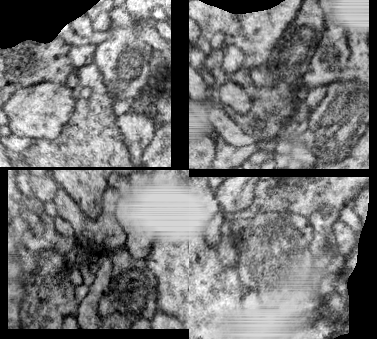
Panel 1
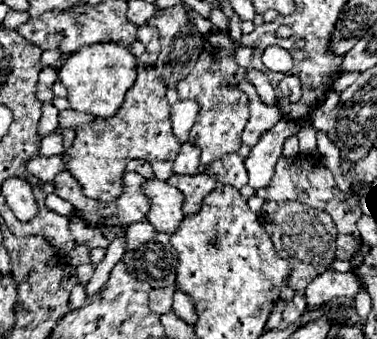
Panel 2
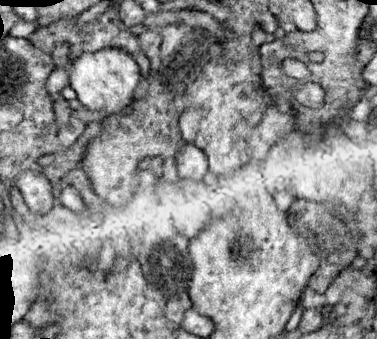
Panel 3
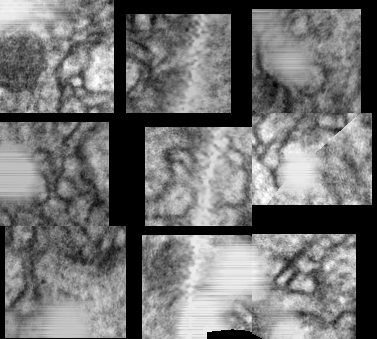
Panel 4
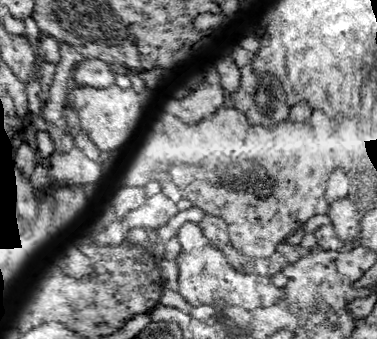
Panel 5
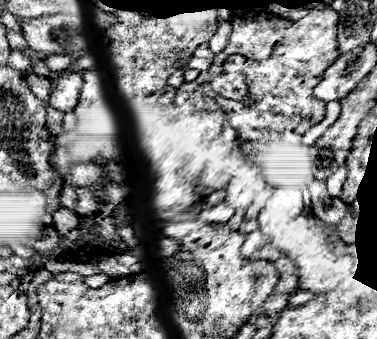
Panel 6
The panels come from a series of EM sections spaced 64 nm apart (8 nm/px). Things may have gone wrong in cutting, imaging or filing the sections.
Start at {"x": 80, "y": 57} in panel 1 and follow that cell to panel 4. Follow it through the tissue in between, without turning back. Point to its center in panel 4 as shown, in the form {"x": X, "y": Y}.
{"x": 144, "y": 19}

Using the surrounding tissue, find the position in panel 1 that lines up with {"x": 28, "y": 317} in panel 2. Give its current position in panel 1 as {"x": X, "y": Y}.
{"x": 28, "y": 322}

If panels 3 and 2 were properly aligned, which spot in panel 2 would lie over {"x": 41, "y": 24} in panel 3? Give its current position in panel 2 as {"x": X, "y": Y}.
{"x": 33, "y": 15}

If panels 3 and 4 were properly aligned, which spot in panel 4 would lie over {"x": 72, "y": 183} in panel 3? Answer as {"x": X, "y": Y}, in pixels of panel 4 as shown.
{"x": 67, "y": 177}

